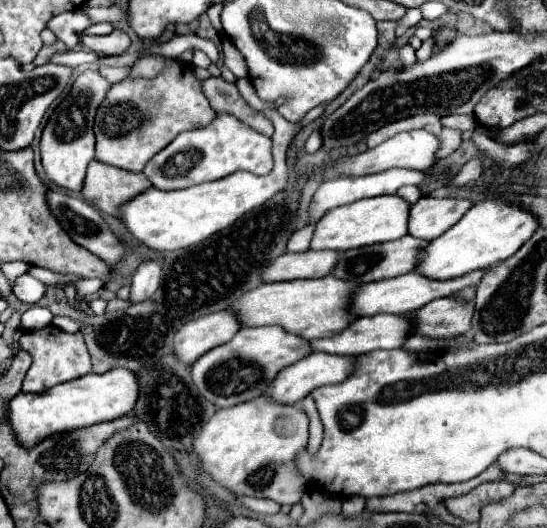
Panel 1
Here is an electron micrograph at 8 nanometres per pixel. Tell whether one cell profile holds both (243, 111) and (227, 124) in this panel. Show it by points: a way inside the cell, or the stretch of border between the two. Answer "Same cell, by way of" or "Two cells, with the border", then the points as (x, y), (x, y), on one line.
Two cells, with the border (215, 112), (231, 113), (246, 125), (252, 126), (260, 133), (272, 138)

